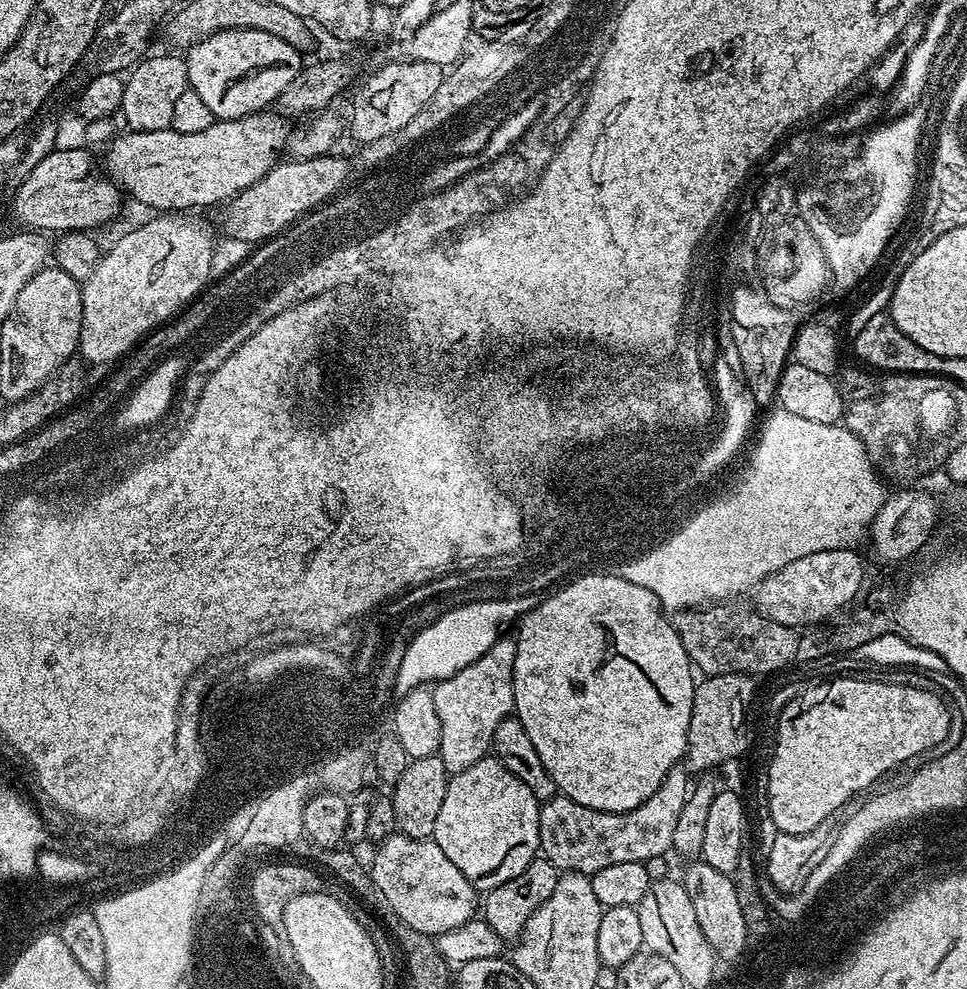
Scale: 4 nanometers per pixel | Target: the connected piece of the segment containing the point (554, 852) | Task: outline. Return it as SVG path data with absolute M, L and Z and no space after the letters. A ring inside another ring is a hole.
M687 767L672 768L662 786L642 806L625 812L590 810L590 806L578 806L568 796L555 795L540 806L540 852L561 873L581 872L592 877L606 866L617 862L642 862L659 855L667 857L673 851L674 830L682 815L682 806L690 791L690 772Z

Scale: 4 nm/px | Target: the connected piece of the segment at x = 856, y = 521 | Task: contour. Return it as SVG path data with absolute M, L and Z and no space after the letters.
M779 411L772 412L764 420L764 425L760 428L760 441L756 444L756 449L752 452L752 461L748 464L748 473L744 476L744 481L737 486L736 489L729 491L722 498L722 502L708 509L708 513L697 516L690 525L690 530L686 530L682 534L682 538L676 539L676 548L680 552L670 554L668 550L660 550L660 553L644 558L642 570L632 568L630 572L630 582L635 580L644 580L646 590L650 590L650 594L654 594L658 598L660 607L669 613L675 614L685 610L696 610L701 606L708 606L711 600L724 600L727 596L736 596L739 592L755 589L760 581L771 576L773 572L777 572L780 568L785 568L789 563L792 555L799 554L818 554L822 550L838 550L839 548L847 548L849 546L859 545L859 540L865 539L866 533L872 527L872 520L878 514L878 510L883 506L886 499L886 491L884 492L884 484L876 477L878 468L873 463L871 457L868 456L864 444L855 434L853 434L845 426L840 424L823 424L822 422L810 422L806 418L798 418L781 414Z

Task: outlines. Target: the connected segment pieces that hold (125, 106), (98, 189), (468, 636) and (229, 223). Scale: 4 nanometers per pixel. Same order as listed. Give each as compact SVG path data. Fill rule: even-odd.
M149 55L127 73L119 115L124 116L131 131L166 130L172 126L174 105L182 93L189 91L188 61L183 55L172 55L176 56Z
M57 147L48 157L30 171L30 174L15 189L12 212L28 230L41 233L83 232L96 230L99 224L108 224L120 212L122 192L103 171L96 169L87 147Z
M520 596L517 600L494 599L475 600L460 607L452 607L452 616L444 610L431 622L425 623L420 628L424 636L420 636L420 640L412 644L412 652L404 656L404 668L400 668L400 688L414 690L458 674L458 670L482 658L482 654L486 654L486 650L490 650L490 646L501 639L500 627L503 624L511 620L519 621L525 612L529 612L538 603L537 597L532 596Z
M336 155L295 158L289 164L277 163L257 184L242 190L235 197L236 208L230 209L224 220L225 234L232 240L241 240L244 244L256 246L280 235L305 213L331 201L348 180L348 164Z

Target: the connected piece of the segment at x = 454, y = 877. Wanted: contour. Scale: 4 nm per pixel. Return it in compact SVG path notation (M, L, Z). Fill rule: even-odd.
M403 834L387 836L379 841L370 863L370 875L383 903L392 907L392 916L406 922L414 930L435 937L473 919L478 912L478 893L466 882L462 870L442 854L435 840L419 840Z

